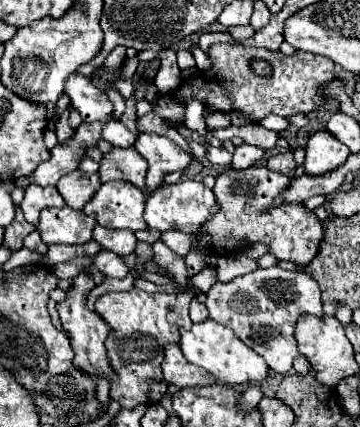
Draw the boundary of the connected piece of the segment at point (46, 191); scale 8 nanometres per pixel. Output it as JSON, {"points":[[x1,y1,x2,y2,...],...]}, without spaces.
{"points":[[29,185,21,201,21,211,25,215,25,221,31,225,37,225,41,209,47,209,47,207,65,207,65,201,61,199,57,187]]}

